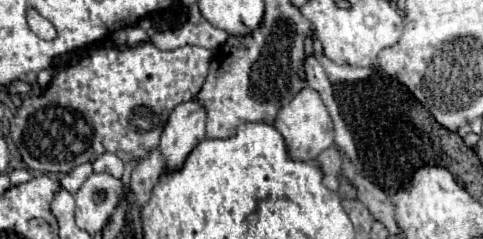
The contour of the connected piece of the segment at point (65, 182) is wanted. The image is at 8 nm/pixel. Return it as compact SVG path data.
M80 164L76 166L72 172L60 176L60 184L64 190L68 190L70 194L76 194L78 188L82 186L82 182L92 174L92 164Z

